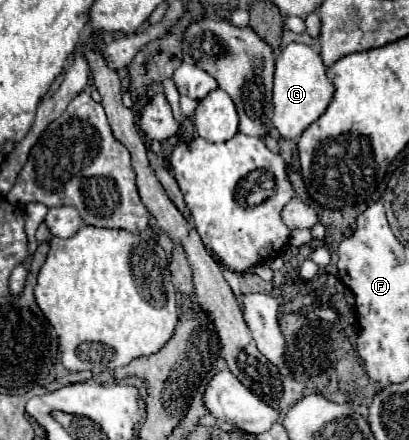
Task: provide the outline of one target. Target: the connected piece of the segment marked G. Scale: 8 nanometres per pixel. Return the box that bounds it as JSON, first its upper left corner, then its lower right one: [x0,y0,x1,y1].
[272,42,334,138]

